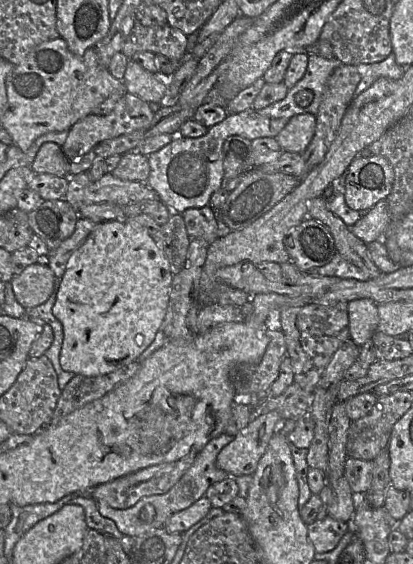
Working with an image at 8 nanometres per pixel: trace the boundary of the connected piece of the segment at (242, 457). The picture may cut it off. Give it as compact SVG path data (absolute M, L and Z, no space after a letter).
M276 411L253 416L248 425L221 449L216 467L225 471L228 477L253 475L281 423L282 418Z

